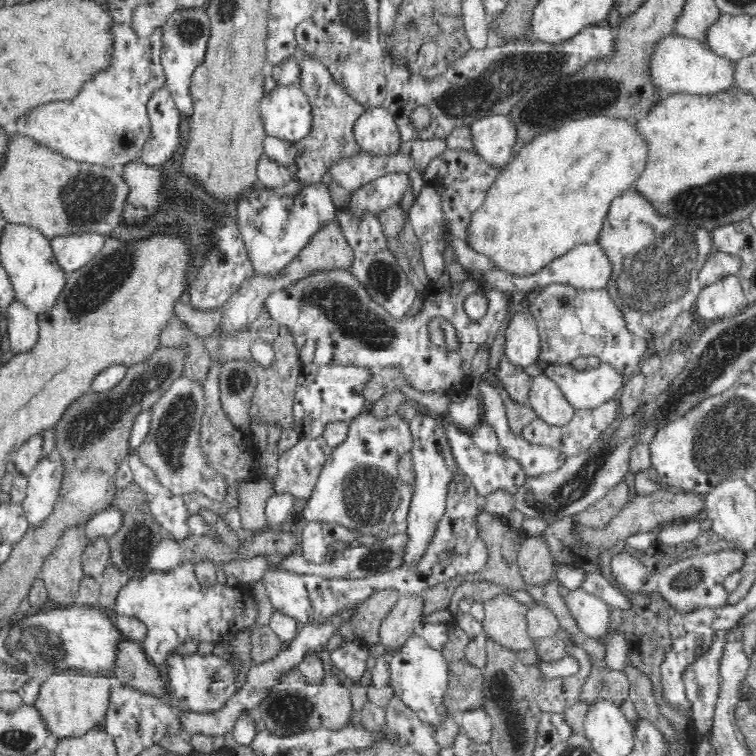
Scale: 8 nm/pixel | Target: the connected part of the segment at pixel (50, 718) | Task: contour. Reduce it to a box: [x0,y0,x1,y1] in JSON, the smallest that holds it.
[31,672,112,741]

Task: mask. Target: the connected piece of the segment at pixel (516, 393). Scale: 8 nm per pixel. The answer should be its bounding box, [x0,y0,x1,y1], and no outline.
[499,353,533,402]

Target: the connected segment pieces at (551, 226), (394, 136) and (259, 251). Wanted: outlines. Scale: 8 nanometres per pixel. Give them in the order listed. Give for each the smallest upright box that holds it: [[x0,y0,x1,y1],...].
[[471,114,650,276],[355,108,404,157],[236,183,338,276]]

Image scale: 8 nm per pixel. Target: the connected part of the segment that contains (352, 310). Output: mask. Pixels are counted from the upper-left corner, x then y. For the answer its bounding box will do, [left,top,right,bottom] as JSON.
[263,212,510,396]

